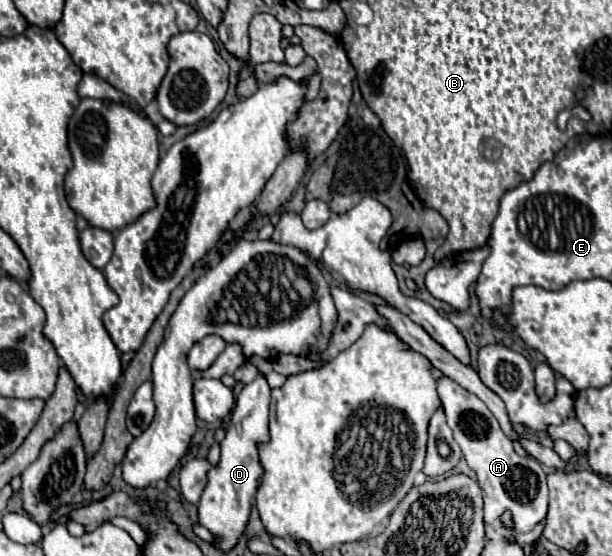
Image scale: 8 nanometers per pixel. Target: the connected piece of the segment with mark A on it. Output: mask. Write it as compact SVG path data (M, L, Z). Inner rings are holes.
M442 375L438 381L438 395L448 419L448 425L454 431L454 439L460 445L468 465L476 471L476 479L484 495L484 521L486 527L500 537L514 537L520 533L530 533L548 511L548 487L546 473L542 465L532 457L520 457L514 451L512 441L504 435L498 421L492 417L490 409L466 389L460 389L456 381L448 375ZM508 511L512 515L512 527L506 527L500 517Z

